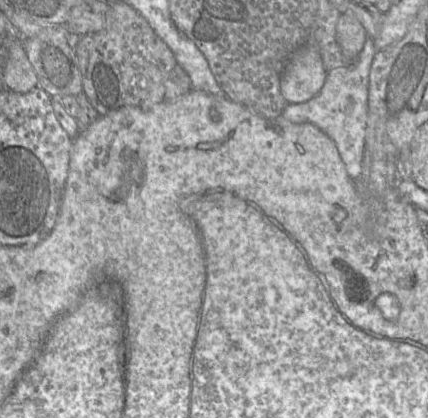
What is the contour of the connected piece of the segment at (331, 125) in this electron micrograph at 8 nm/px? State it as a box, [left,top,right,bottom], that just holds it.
[282,37,377,179]

